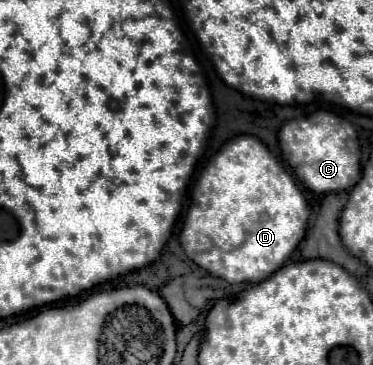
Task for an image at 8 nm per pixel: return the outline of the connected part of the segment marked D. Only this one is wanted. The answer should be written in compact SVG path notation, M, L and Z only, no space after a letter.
M238 135L229 139L209 159L193 187L191 199L193 203L179 235L181 247L193 263L229 283L259 283L267 279L289 259L306 236L310 213L303 193L285 167L269 153L265 143L253 135Z

